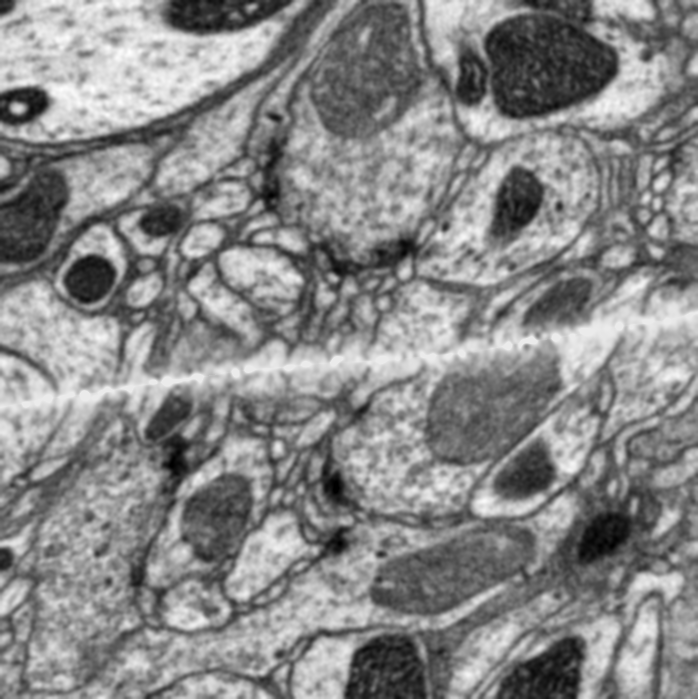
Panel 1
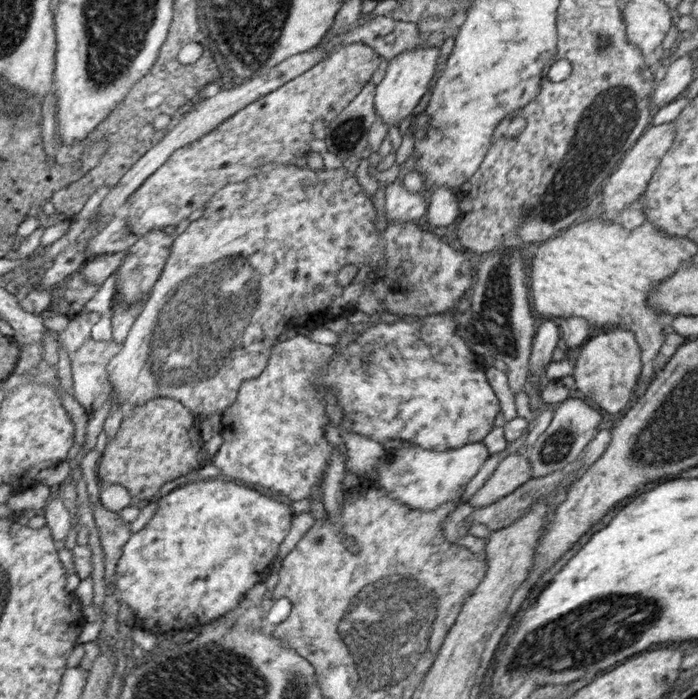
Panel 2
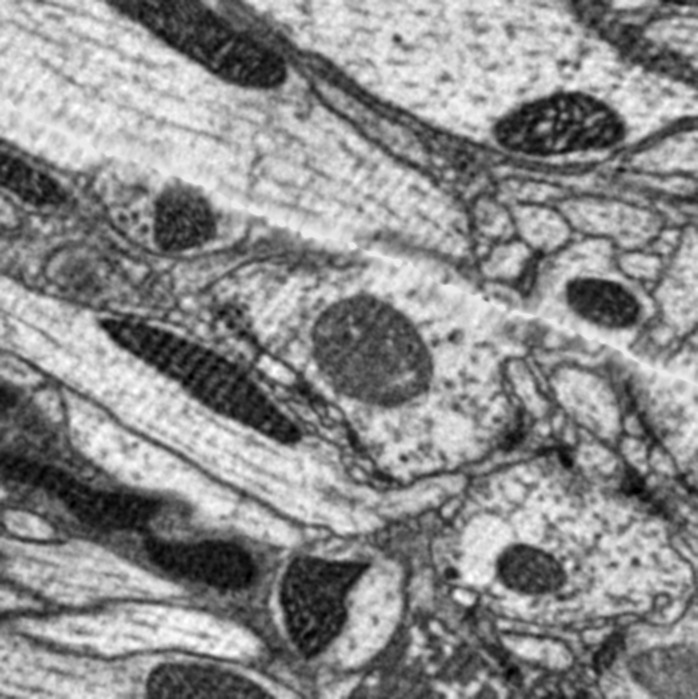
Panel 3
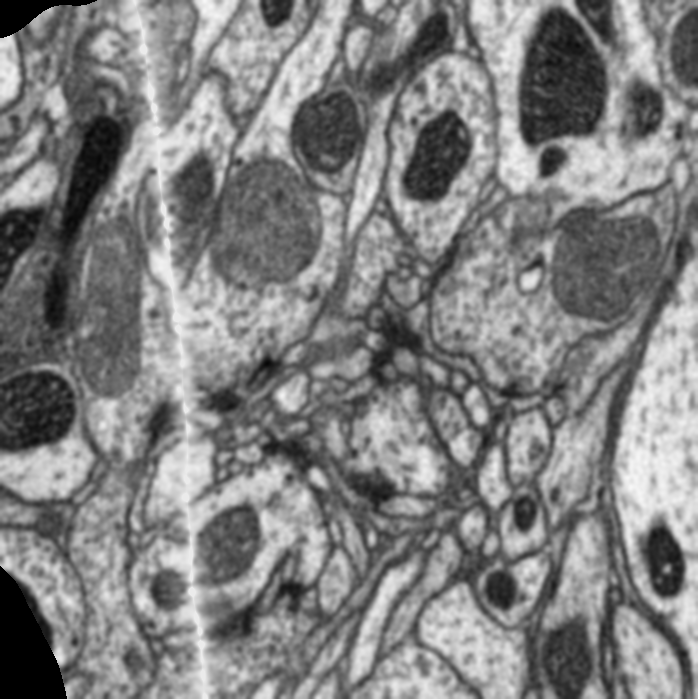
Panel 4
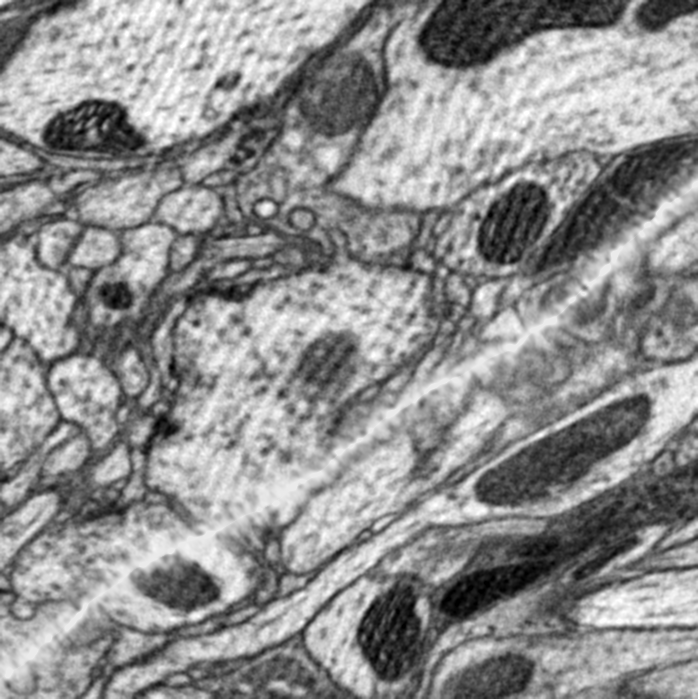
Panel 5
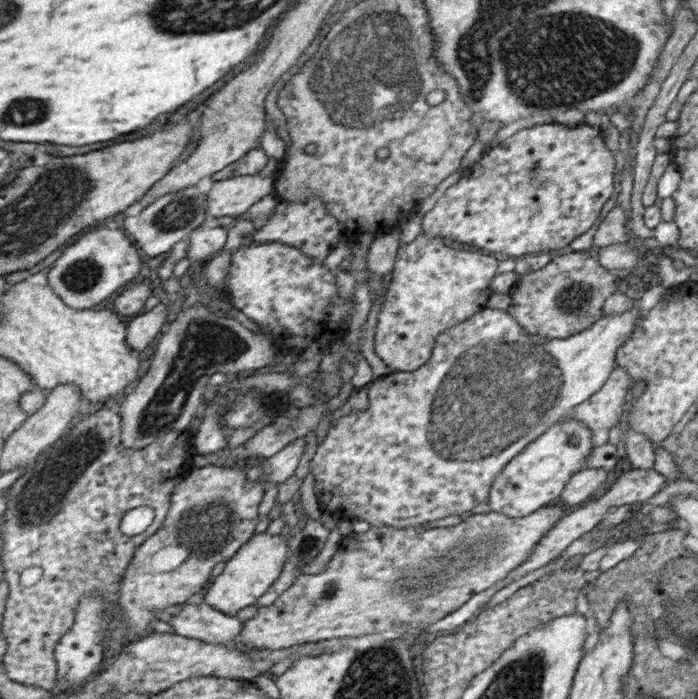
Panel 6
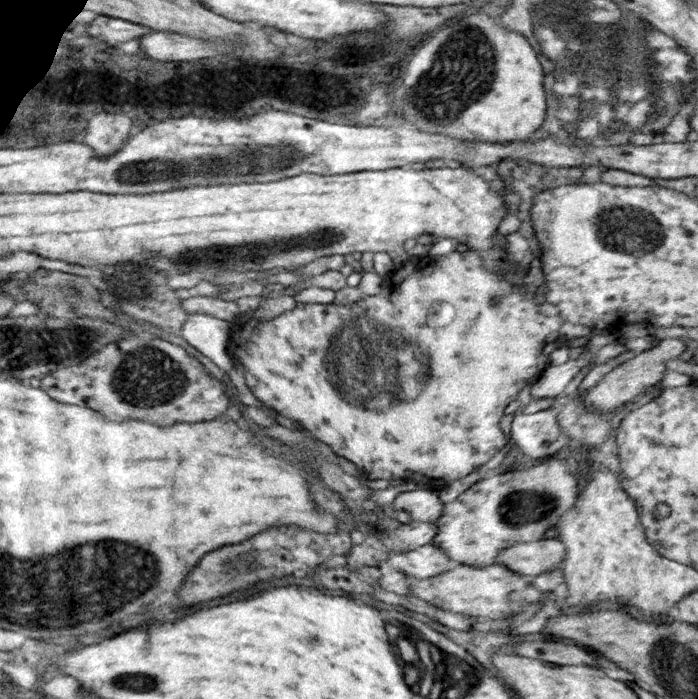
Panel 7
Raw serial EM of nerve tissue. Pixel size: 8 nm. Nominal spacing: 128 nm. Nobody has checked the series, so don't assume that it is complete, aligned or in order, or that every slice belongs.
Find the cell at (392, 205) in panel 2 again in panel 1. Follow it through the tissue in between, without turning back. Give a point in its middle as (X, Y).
(297, 437)

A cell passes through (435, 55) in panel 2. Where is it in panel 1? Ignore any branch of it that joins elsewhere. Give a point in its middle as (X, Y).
(264, 555)

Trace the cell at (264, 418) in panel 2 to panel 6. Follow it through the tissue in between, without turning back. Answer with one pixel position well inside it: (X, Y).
(433, 287)

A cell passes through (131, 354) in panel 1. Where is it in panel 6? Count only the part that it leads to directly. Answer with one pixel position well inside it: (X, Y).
(143, 330)

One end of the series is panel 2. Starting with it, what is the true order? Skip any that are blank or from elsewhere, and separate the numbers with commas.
2, 6, 1, 4, 5, 7, 3

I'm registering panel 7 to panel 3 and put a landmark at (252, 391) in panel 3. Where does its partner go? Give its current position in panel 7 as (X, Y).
(288, 256)

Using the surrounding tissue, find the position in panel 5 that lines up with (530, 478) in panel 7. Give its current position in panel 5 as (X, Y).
(113, 323)

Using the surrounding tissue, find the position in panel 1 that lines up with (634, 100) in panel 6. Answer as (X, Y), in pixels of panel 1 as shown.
(614, 109)

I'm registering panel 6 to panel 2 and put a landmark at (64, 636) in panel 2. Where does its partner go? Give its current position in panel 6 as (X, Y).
(675, 132)

